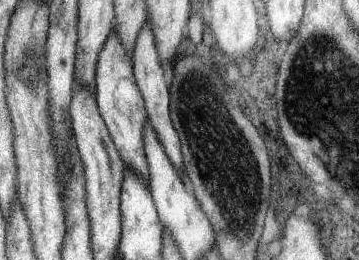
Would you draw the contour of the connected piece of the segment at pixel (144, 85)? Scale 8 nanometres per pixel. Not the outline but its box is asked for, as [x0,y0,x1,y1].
[131,22,184,172]

